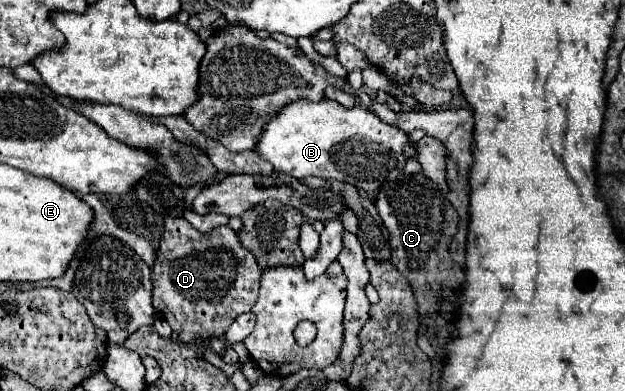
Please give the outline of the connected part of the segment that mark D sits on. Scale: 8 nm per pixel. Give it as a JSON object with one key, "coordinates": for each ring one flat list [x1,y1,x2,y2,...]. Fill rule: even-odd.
{"coordinates":[[165,219,165,233,153,267,153,305,157,313,171,325,179,341,189,343,197,337,223,337,229,325,235,321,235,317,251,311,251,307,255,305,259,295,259,279,261,267,255,255,249,249,243,249,239,235,231,227,223,225,213,229,211,233,199,233,185,219]]}

